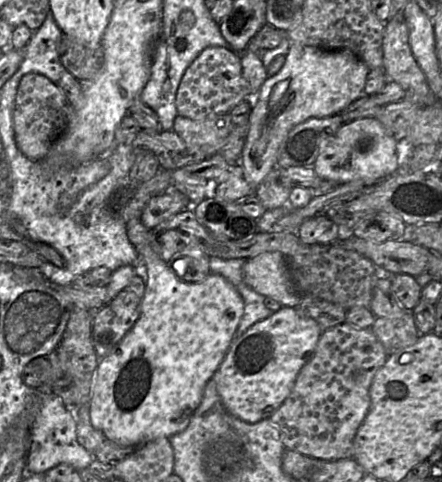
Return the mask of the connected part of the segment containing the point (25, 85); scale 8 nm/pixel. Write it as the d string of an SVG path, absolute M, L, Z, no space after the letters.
M25 74L18 85L13 110L14 135L18 149L31 160L41 161L49 153L55 140L65 131L70 105L62 90L48 78Z

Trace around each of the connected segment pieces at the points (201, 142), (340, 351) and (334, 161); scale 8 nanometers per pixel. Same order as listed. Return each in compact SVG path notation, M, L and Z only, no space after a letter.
M229 112L193 120L177 115L172 129L190 148L198 148L206 158L217 154L232 130Z
M344 322L323 330L313 356L300 370L290 395L269 418L279 430L284 447L326 461L351 458L354 437L370 408L370 385L388 356L371 328L355 328Z
M363 118L344 123L334 136L323 143L316 161L312 165L322 180L338 184L353 180L379 182L394 174L398 168L397 141L387 135L382 123L376 118Z

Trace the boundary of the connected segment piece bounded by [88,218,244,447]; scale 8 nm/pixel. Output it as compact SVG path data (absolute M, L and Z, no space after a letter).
M139 218L126 223L127 236L139 256L140 272L145 281L141 314L129 332L103 358L99 359L88 404L91 423L105 438L120 446L133 446L159 437L170 438L186 429L200 405L207 382L228 352L240 319L244 302L225 278L210 274L199 283L178 279L168 263L151 247L151 230Z

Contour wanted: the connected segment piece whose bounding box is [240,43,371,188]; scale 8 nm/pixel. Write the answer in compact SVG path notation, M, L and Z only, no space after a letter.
M291 43L285 64L261 86L250 114L249 130L240 159L246 180L257 188L272 169L278 168L279 150L296 125L314 117L337 115L363 96L370 71L351 51L324 50Z

